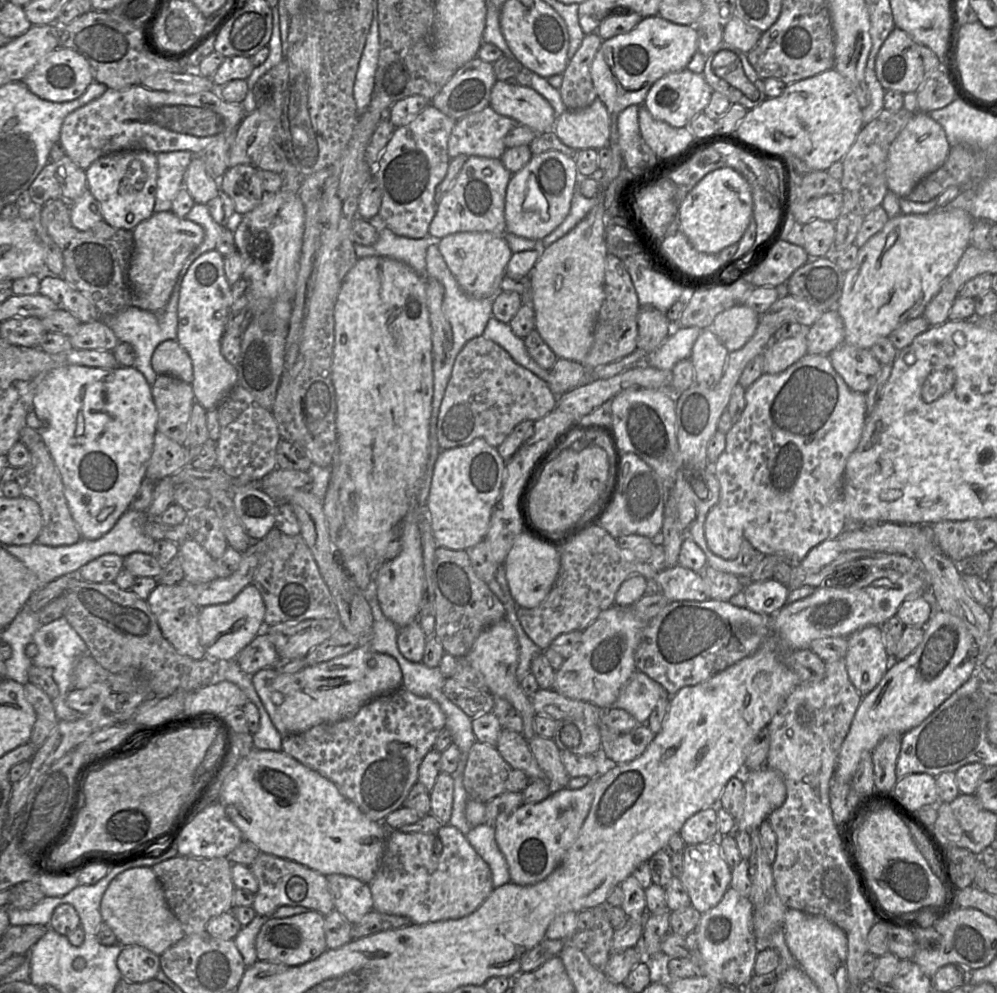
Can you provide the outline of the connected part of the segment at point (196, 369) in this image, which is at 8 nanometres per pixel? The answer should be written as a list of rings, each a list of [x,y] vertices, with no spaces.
[[[216,250],[198,257],[181,282],[178,303],[177,341],[189,354],[193,365],[195,401],[206,410],[217,409],[225,396],[238,385],[238,371],[221,353],[221,340],[226,331],[232,303],[232,288],[224,271],[224,257]]]

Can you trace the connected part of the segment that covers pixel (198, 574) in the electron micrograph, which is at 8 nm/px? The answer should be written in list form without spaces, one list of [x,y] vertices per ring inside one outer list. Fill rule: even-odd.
[[[188,537],[177,544],[185,580],[206,583],[217,578],[215,560],[198,542]]]

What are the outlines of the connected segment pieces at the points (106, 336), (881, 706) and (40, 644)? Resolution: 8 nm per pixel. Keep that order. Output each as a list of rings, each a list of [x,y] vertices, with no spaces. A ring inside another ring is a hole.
[[[101,320],[81,324],[70,337],[72,348],[114,351],[119,340],[113,330]]]
[[[942,610],[930,617],[921,643],[904,659],[892,660],[878,685],[862,697],[839,750],[834,779],[851,782],[864,752],[872,752],[886,736],[903,735],[926,719],[970,678],[977,656],[978,646],[959,617]]]
[[[62,616],[48,624],[42,625],[34,633],[32,642],[38,647],[38,654],[32,659],[33,665],[50,671],[50,674],[59,689],[59,694],[52,699],[55,714],[58,721],[76,721],[84,715],[71,709],[66,704],[68,694],[74,690],[72,685],[72,671],[77,661],[85,654],[89,654],[88,648],[82,638],[69,625],[67,620]]]

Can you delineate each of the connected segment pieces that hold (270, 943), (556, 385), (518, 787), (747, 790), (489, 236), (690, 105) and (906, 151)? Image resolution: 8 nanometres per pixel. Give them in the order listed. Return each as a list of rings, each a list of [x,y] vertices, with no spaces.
[[[312,910],[288,918],[267,918],[256,938],[257,959],[298,966],[317,958],[327,950],[324,920],[325,916]]]
[[[558,358],[550,370],[547,384],[556,396],[560,396],[588,382],[586,369],[580,362]]]
[[[475,741],[463,772],[463,784],[469,795],[487,803],[505,792],[523,792],[531,779],[507,763],[493,745]]]
[[[743,764],[734,777],[741,780],[744,786],[742,815],[736,822],[736,829],[747,832],[759,829],[760,824],[767,819],[772,811],[779,808],[786,799],[786,786],[783,776],[779,771],[769,768],[748,770]]]
[[[459,232],[440,239],[437,247],[466,294],[475,298],[493,298],[501,291],[500,283],[513,254],[504,235],[490,232]]]
[[[686,68],[659,78],[649,89],[643,105],[656,120],[674,127],[689,127],[690,122],[709,104],[712,92],[713,89],[702,74]]]
[[[915,112],[889,148],[886,167],[888,190],[900,198],[906,197],[924,177],[943,165],[950,147],[943,127],[928,113]]]

